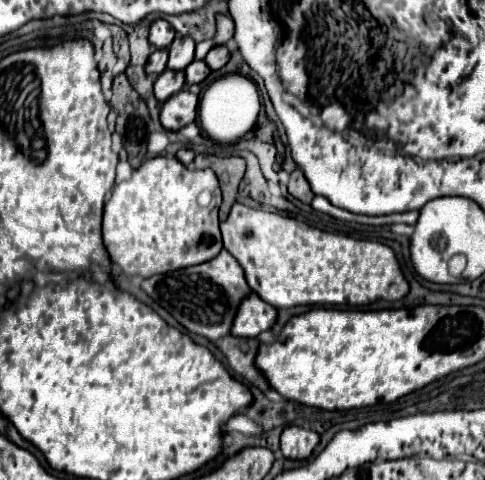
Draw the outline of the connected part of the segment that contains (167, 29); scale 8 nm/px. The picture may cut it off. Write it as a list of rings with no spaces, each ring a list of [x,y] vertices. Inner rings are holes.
[[[156,20],[152,26],[150,26],[150,44],[156,46],[156,48],[168,48],[168,44],[172,44],[174,40],[174,28],[166,22],[166,20]]]

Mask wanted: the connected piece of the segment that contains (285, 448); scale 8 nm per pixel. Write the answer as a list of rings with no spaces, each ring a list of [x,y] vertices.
[[[286,426],[280,436],[280,450],[286,458],[302,460],[312,454],[320,436],[314,430],[306,430],[300,426]]]

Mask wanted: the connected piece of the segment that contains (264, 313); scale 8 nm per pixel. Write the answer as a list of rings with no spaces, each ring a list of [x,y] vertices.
[[[252,292],[252,296],[246,296],[240,302],[230,334],[244,336],[244,338],[256,338],[260,332],[270,330],[274,326],[276,316],[278,316],[278,310]]]

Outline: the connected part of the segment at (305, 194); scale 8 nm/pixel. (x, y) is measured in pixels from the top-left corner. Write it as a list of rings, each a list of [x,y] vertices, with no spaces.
[[[296,168],[296,170],[290,174],[288,192],[290,192],[290,194],[296,198],[296,200],[300,200],[300,202],[304,202],[304,204],[310,204],[310,202],[312,202],[314,194],[312,194],[312,190],[310,190],[310,184],[306,182],[304,174],[300,172],[300,168]]]

